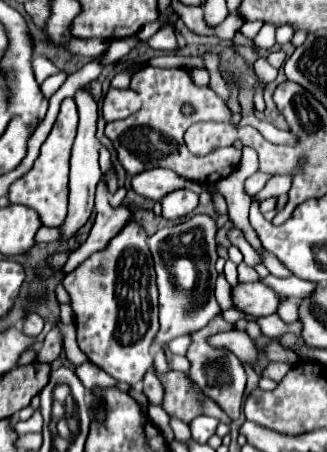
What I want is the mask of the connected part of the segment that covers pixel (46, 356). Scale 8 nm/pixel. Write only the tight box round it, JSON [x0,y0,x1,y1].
[37,327,63,363]

